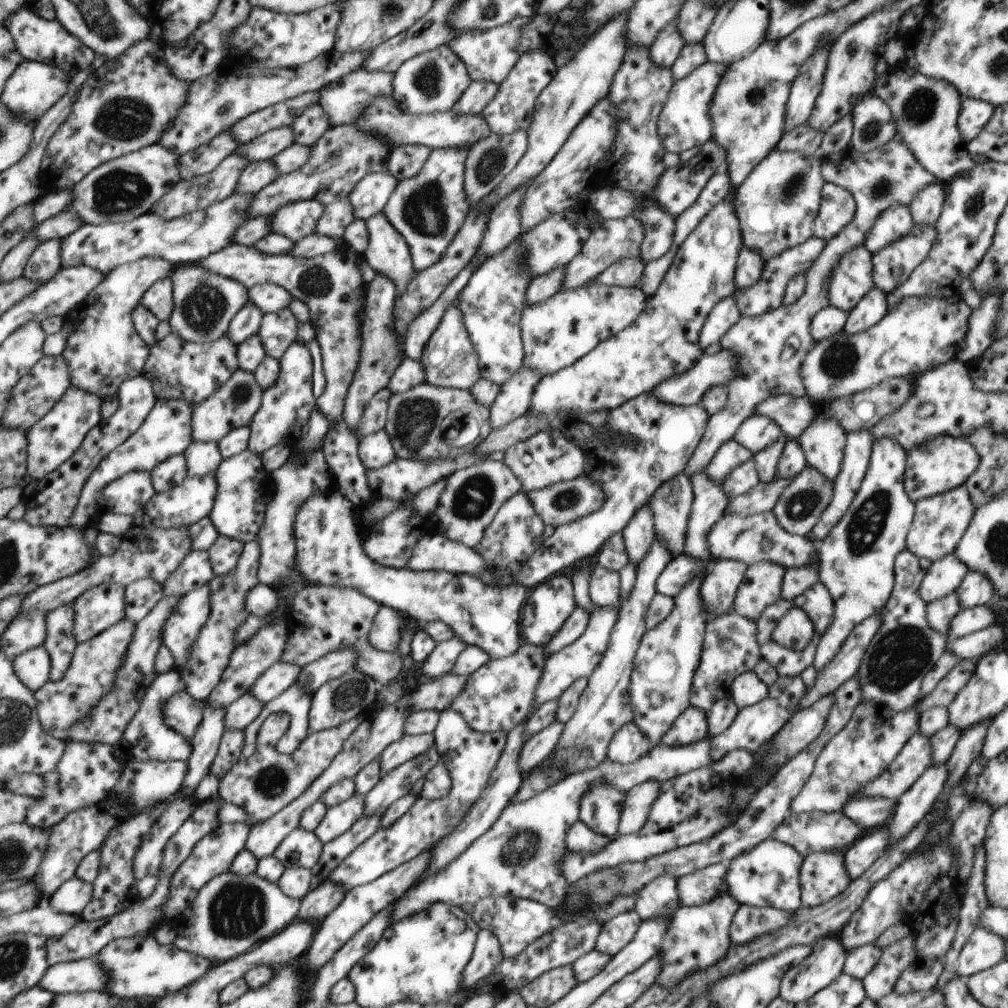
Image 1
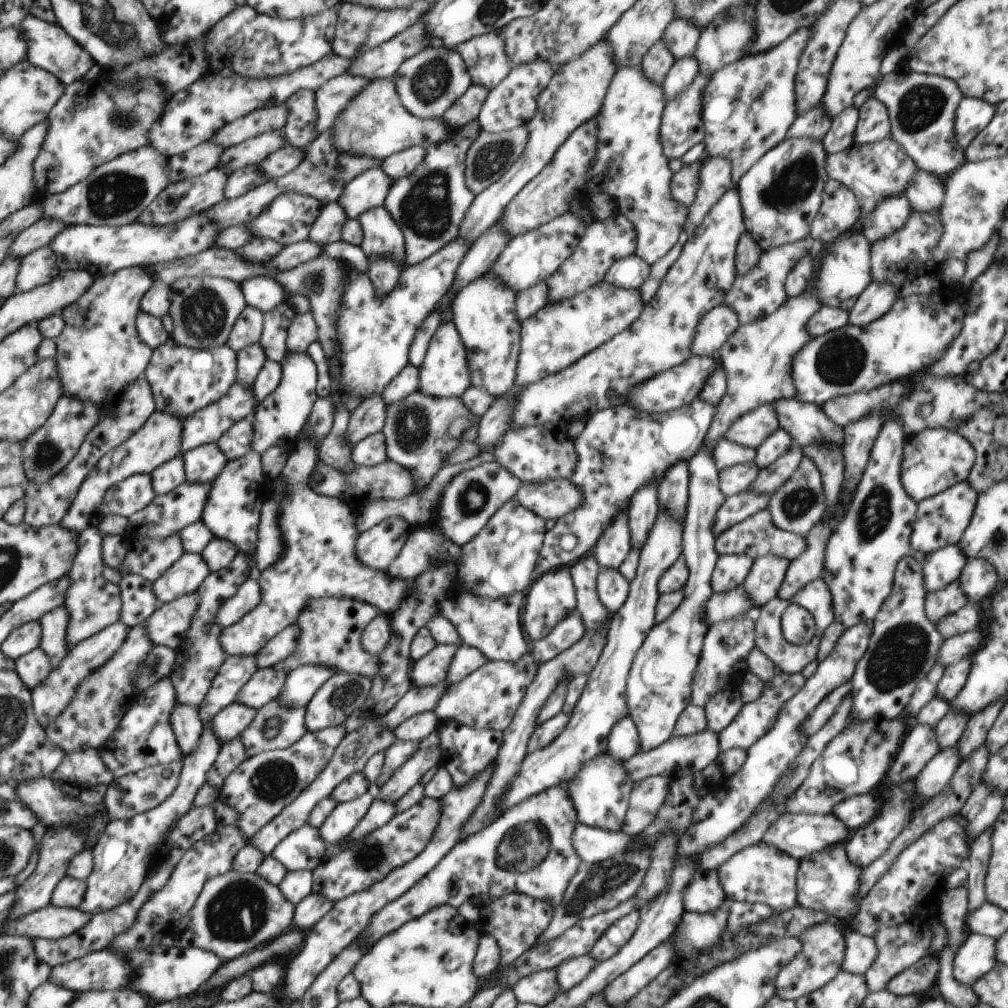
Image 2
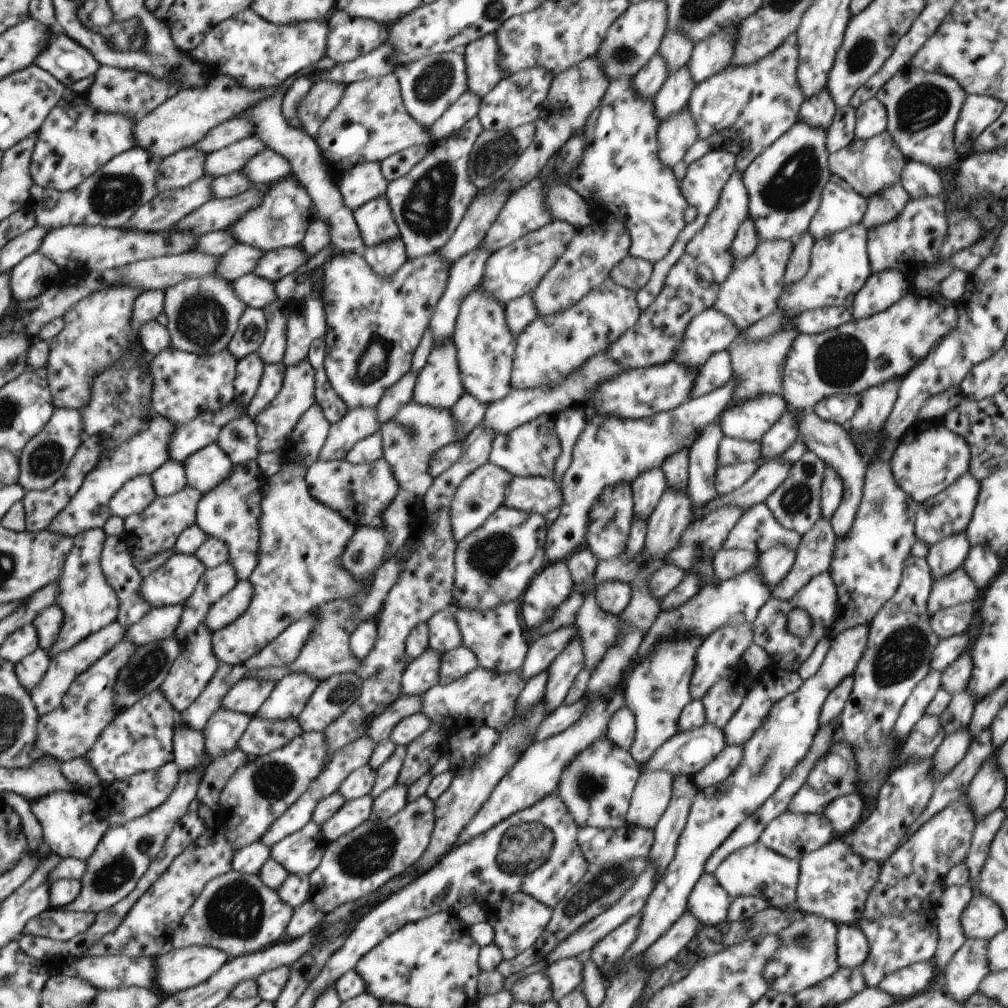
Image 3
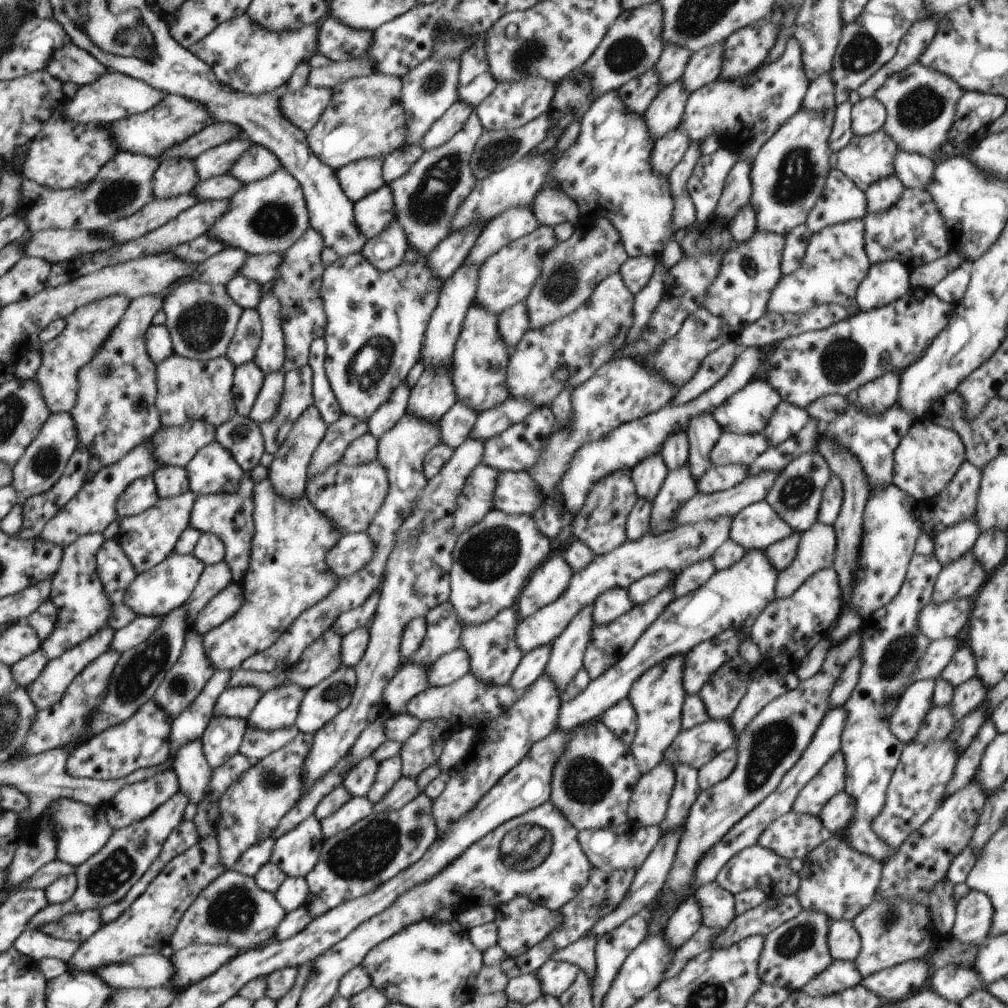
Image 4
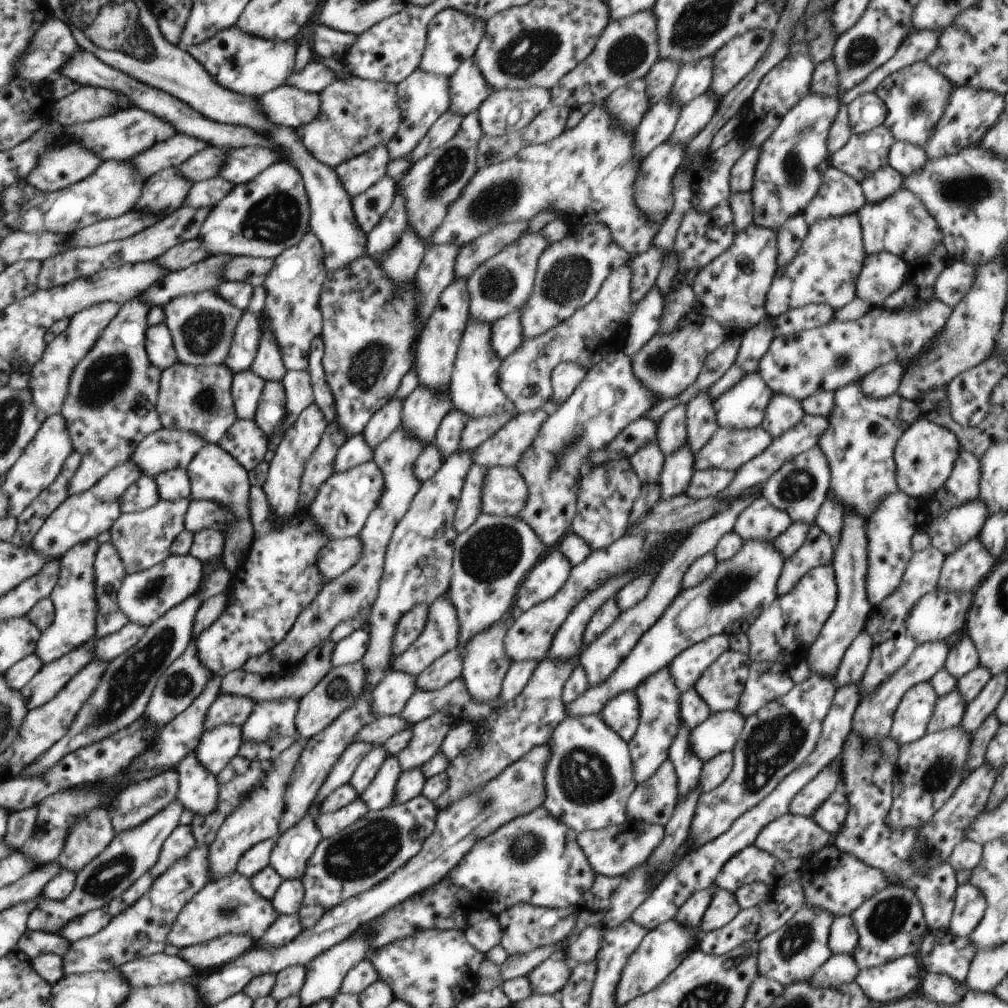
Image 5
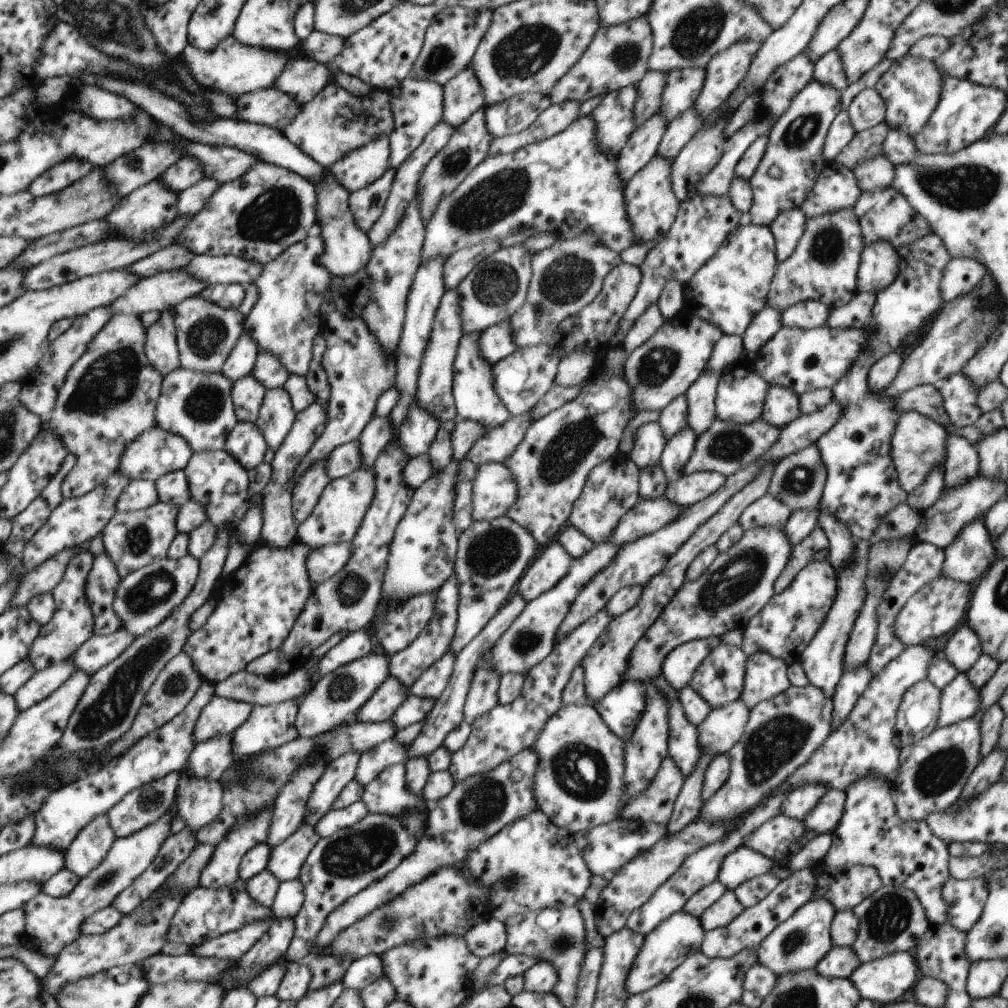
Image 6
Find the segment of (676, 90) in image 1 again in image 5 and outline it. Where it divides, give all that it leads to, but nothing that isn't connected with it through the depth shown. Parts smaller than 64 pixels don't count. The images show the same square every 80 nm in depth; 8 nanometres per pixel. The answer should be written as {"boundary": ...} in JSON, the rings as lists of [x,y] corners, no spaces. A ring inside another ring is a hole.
{"boundary":[[[664,141],[641,160],[639,176],[636,179],[635,186],[635,203],[647,219],[658,223],[660,226],[666,220],[667,214],[673,205],[671,180],[683,162],[684,154],[685,147],[681,144]]]}

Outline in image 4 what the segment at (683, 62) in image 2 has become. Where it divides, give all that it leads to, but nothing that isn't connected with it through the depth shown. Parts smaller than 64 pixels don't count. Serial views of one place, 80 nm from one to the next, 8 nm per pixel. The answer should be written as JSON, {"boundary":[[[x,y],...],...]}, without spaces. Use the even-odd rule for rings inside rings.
{"boundary":[[[681,78],[659,90],[643,114],[654,140],[679,126],[688,97],[689,92],[685,89]]]}

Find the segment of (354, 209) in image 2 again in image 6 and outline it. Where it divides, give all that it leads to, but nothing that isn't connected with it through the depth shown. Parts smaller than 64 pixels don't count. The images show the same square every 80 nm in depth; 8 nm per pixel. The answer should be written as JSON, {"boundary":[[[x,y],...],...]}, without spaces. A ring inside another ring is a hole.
{"boundary":[[[380,134],[364,146],[338,158],[329,169],[337,182],[349,192],[356,192],[378,180],[389,168],[389,136]]]}

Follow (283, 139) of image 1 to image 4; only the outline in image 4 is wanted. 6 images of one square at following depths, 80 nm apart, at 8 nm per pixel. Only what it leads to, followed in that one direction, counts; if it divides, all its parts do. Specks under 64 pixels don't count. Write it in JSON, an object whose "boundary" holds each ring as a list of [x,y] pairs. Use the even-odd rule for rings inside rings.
{"boundary":[[[242,136],[240,139],[232,139],[216,148],[200,153],[194,159],[199,180],[208,180],[228,174],[236,161],[252,146],[254,146],[254,142],[246,136]]]}

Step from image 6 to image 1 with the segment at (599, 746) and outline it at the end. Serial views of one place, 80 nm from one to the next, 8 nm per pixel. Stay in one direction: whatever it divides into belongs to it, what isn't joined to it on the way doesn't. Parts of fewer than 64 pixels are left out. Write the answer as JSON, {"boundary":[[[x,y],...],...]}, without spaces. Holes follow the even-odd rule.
{"boundary":[[[606,783],[594,785],[582,798],[579,820],[594,833],[613,839],[619,832],[624,793]]]}

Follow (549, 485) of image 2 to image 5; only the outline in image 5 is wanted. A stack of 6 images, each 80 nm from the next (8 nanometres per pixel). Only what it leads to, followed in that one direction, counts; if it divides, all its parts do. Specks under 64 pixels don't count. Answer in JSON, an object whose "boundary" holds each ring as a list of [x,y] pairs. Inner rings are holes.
{"boundary":[[[492,467],[483,482],[482,513],[501,517],[518,517],[529,495],[527,482],[514,467]]]}

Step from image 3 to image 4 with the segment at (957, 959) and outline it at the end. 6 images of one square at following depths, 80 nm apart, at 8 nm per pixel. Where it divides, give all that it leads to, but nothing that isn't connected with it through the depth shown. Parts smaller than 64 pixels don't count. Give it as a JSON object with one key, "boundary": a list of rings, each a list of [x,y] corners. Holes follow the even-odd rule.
{"boundary":[[[972,964],[972,967],[966,965],[948,965],[947,967],[942,967],[936,970],[929,979],[932,992],[940,995],[943,999],[959,1004],[969,994],[984,988],[983,980],[977,975],[974,964]]]}

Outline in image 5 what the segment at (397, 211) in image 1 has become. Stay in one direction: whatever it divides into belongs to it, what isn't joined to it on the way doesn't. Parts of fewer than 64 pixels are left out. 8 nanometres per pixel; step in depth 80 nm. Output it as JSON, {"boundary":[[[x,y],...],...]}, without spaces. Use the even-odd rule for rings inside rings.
{"boundary":[[[477,111],[467,114],[456,134],[446,144],[417,160],[397,181],[397,192],[403,199],[407,212],[407,226],[418,235],[425,248],[430,248],[432,237],[445,221],[449,208],[476,174],[475,158],[482,135]]]}

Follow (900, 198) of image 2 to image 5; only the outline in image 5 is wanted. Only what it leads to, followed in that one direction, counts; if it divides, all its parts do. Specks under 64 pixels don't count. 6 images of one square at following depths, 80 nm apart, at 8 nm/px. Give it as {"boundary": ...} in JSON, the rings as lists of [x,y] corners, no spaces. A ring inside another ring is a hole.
{"boundary":[[[889,164],[879,168],[860,183],[865,202],[876,204],[886,200],[902,188],[903,180],[903,176]]]}

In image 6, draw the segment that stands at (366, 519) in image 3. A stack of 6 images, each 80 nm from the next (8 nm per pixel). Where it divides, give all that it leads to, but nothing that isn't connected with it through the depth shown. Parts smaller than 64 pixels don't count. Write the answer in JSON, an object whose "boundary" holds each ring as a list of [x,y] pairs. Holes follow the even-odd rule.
{"boundary":[[[358,468],[342,478],[331,480],[310,517],[297,526],[297,541],[311,550],[328,544],[350,543],[356,535],[362,520],[372,503],[376,490],[376,476],[373,468]]]}

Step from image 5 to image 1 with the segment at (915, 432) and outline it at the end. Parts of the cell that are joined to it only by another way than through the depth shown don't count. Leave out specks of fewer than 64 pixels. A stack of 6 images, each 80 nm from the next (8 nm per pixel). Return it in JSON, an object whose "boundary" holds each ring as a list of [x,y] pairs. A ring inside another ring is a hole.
{"boundary":[[[948,435],[931,439],[923,447],[916,447],[910,451],[906,458],[906,474],[904,474],[906,494],[913,503],[916,503],[958,488],[977,471],[981,465],[980,461],[979,452],[969,440]]]}

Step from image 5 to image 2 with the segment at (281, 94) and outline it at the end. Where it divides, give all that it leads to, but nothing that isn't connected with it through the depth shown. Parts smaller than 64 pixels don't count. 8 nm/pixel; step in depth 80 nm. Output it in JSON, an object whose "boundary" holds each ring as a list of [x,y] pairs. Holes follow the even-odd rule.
{"boundary":[[[344,73],[315,90],[315,105],[318,113],[317,136],[324,130],[330,129],[349,102],[354,101],[357,93],[371,82],[366,77]]]}

